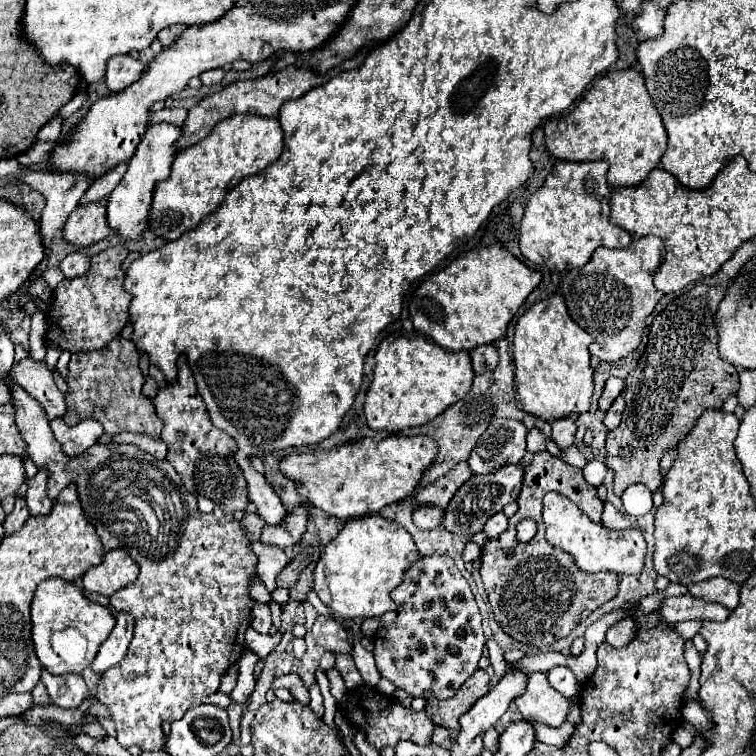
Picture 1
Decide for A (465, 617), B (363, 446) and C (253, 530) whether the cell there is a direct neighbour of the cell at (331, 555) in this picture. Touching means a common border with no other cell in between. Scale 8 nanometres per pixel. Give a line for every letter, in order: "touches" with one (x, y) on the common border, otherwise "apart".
A: touches (399, 585)
B: touches (362, 516)
C: apart

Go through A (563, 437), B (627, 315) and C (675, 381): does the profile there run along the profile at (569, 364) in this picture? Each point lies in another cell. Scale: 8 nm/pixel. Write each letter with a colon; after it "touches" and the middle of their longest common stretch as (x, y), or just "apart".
A: touches (562, 417)
B: touches (576, 322)
C: apart

